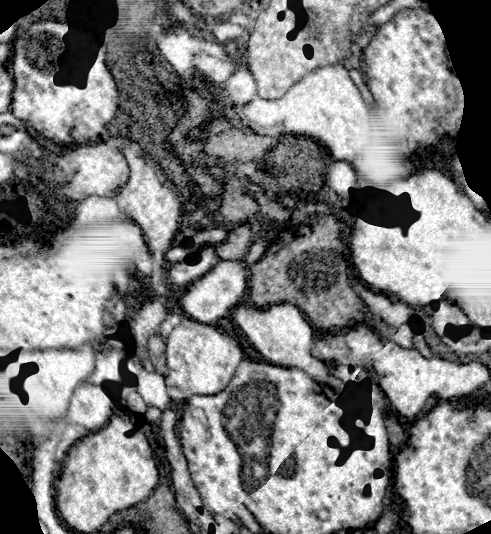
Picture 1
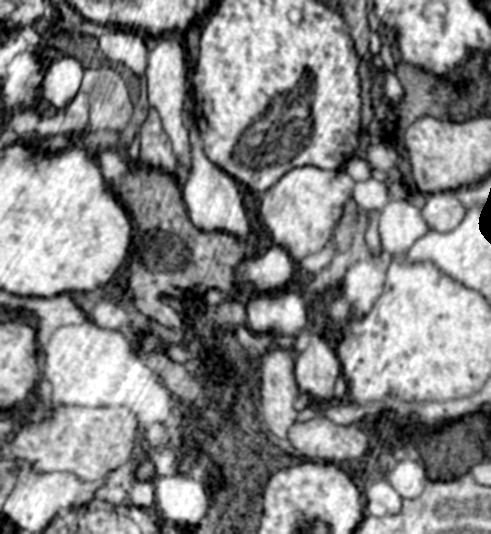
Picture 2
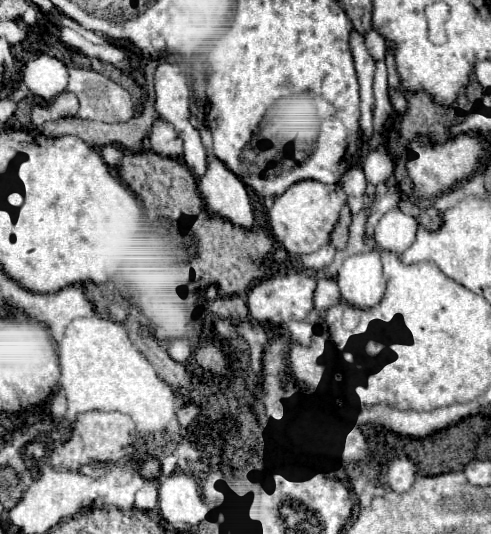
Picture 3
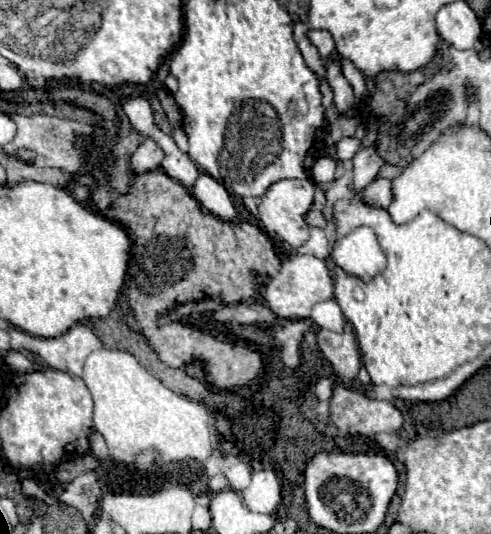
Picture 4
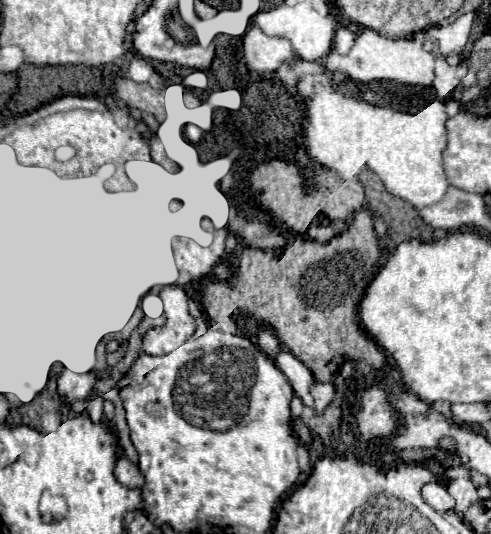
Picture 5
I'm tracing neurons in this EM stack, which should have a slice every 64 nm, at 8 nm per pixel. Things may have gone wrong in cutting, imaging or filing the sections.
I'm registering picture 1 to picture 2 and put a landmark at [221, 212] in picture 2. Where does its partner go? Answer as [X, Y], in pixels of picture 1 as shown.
[269, 329]

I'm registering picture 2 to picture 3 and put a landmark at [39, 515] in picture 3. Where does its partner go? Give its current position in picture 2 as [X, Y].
[35, 509]

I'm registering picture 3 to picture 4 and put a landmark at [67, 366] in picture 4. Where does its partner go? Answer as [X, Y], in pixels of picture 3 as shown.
[46, 327]

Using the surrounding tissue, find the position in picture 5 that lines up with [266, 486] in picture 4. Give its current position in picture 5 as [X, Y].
[258, 55]

